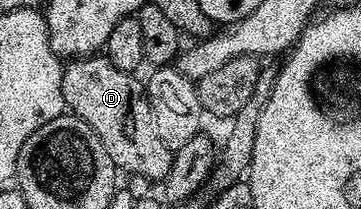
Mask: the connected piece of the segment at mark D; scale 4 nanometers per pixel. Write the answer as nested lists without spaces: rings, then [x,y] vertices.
[[[104,55],[67,60],[62,70],[64,103],[73,116],[92,127],[115,170],[123,169],[123,174],[144,175],[152,183],[161,183],[172,167],[174,155],[160,139],[160,131],[156,131],[146,86],[136,78],[134,73],[112,67]]]

